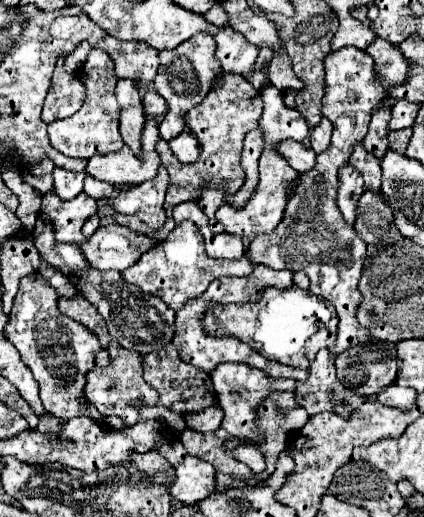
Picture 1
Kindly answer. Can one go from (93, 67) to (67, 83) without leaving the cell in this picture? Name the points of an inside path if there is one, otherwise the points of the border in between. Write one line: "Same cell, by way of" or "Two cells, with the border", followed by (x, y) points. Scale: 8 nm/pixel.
Two cells, with the border (47, 123), (70, 117), (81, 108), (85, 98), (85, 86), (77, 76), (77, 73)

